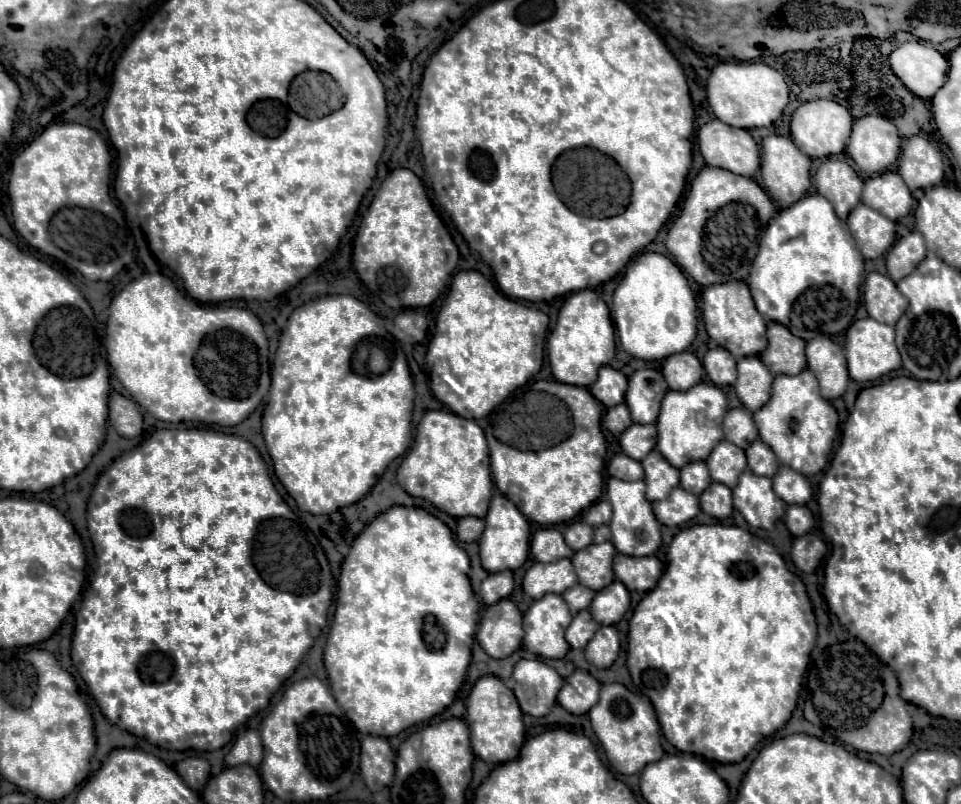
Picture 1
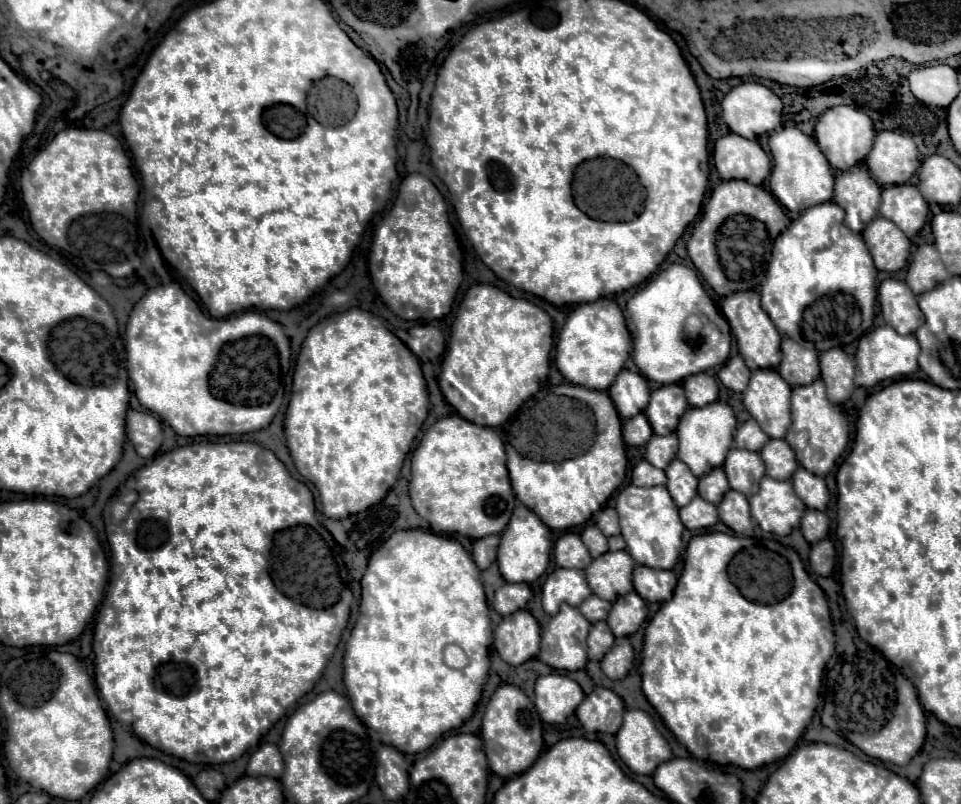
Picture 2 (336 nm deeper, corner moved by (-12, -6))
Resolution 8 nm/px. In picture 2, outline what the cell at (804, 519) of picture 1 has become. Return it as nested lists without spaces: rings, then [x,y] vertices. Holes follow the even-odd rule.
[[[807,509],[807,513],[801,519],[801,531],[809,543],[817,543],[827,537],[829,531],[829,517],[821,511]]]

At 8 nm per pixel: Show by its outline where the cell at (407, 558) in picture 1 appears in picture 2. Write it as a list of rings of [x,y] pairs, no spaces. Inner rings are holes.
[[[395,531],[369,559],[369,565],[365,569],[365,575],[361,579],[361,607],[359,607],[359,619],[351,631],[351,637],[345,647],[345,661],[343,661],[343,683],[347,687],[347,695],[351,699],[351,705],[355,709],[355,715],[363,721],[363,725],[369,731],[369,737],[375,741],[381,741],[385,745],[391,745],[399,749],[401,753],[421,753],[429,749],[443,733],[461,727],[471,715],[483,691],[483,683],[489,673],[489,647],[493,643],[493,631],[491,631],[491,619],[489,619],[489,607],[481,583],[481,571],[473,563],[471,555],[463,549],[459,541],[452,537],[434,533],[432,531]]]

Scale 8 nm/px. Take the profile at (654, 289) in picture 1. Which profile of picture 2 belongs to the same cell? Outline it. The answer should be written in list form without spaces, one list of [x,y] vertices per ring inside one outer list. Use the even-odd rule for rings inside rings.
[[[669,265],[639,289],[624,310],[632,337],[632,359],[639,372],[655,383],[681,383],[685,377],[723,367],[731,351],[727,319],[703,289],[697,273],[685,265]]]

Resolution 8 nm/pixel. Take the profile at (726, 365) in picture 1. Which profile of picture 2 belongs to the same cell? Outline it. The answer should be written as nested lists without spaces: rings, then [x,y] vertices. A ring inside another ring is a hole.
[[[735,355],[729,359],[729,363],[725,363],[725,367],[719,369],[719,379],[721,383],[735,391],[735,393],[741,393],[747,389],[747,383],[749,383],[749,377],[751,377],[751,371],[747,369],[745,361],[741,359],[741,355]]]

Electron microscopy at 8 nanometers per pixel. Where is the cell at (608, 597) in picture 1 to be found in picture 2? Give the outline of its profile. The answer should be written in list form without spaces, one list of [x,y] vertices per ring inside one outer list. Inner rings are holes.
[[[631,591],[629,595],[623,595],[613,603],[607,623],[615,637],[627,637],[641,627],[645,617],[647,617],[647,603],[635,591]]]

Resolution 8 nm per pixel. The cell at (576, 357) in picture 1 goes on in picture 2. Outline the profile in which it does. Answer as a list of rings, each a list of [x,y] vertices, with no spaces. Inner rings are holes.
[[[613,299],[577,305],[577,309],[565,321],[555,351],[557,369],[567,381],[589,389],[607,391],[613,385],[617,373],[623,369],[631,351],[631,335],[619,305]]]

